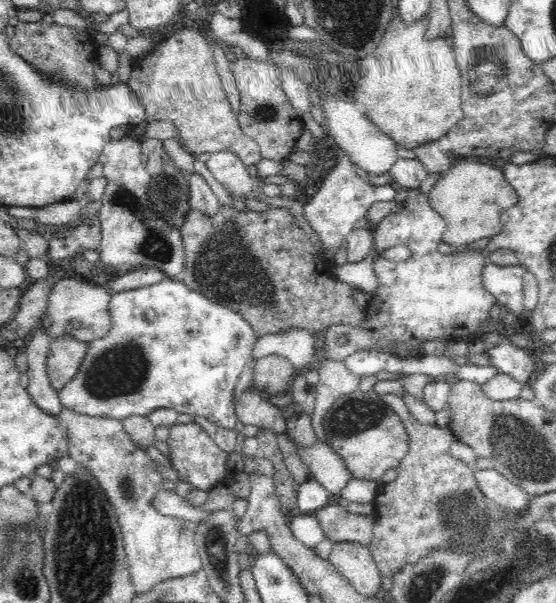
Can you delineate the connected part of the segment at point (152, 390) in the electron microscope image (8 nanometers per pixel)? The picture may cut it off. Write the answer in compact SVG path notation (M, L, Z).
M164 279L151 286L120 291L113 294L110 302L110 315L112 320L111 330L103 338L95 339L87 343L89 344L89 348L79 372L57 393L65 408L91 417L119 418L121 421L126 417L131 417L131 415L148 417L151 411L159 408L173 409L179 413L206 417L210 422L217 424L220 428L234 430L238 419L235 413L236 402L233 401L233 388L237 381L239 381L241 373L245 370L245 365L252 358L252 351L257 341L253 328L251 328L251 325L245 321L241 314L209 300L201 293L198 293L198 291L189 289L189 287L185 286L179 280Z

